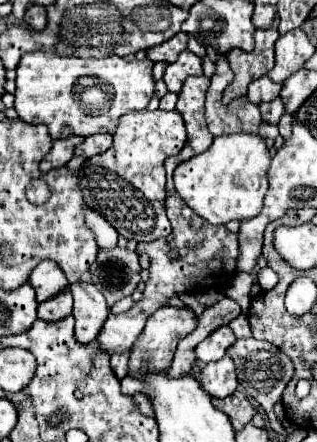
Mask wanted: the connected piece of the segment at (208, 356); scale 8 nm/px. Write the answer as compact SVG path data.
M222 325L222 327L218 327L216 331L212 331L202 343L198 343L198 347L196 347L196 359L200 359L200 361L204 361L204 363L210 363L210 361L218 361L218 359L222 359L224 357L224 353L226 353L226 349L234 343L234 333L232 333L232 329L230 327L226 327L226 325Z

